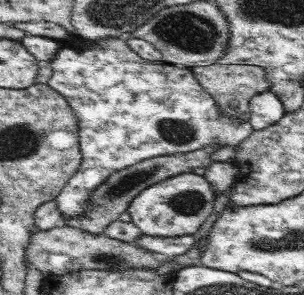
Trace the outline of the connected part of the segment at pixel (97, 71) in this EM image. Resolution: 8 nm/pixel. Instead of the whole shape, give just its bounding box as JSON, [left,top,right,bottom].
[48,38,252,221]

